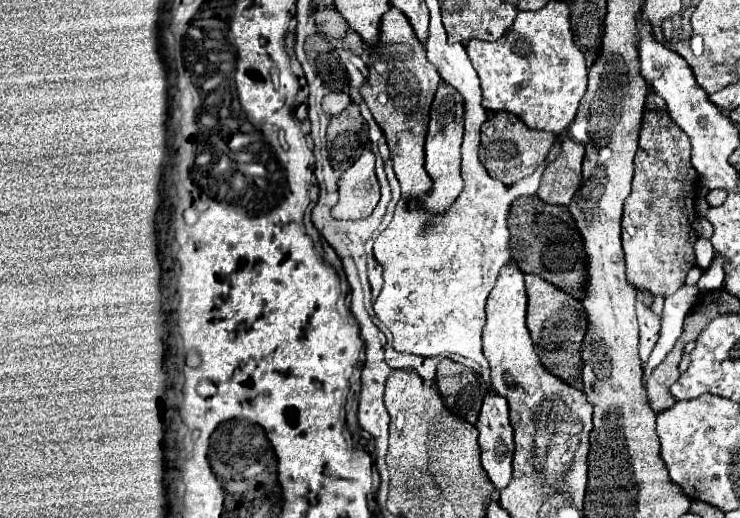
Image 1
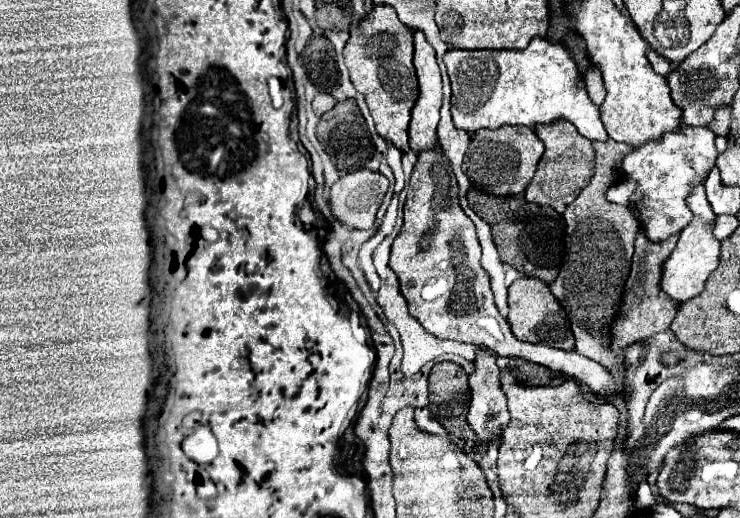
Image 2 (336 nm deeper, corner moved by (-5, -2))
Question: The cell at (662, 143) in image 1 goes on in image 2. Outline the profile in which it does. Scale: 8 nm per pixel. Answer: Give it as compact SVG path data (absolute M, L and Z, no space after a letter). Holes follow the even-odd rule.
M639 230L635 240L633 266L625 282L625 292L621 298L621 306L617 310L617 318L613 320L613 326L611 326L611 350L619 352L633 342L639 342L653 334L669 330L669 324L673 322L679 306L673 304L671 298L663 296L659 288L659 280L661 280L661 266L667 260L667 256L673 252L675 244L677 244L677 236L671 236L665 242L653 244L647 240L647 236L643 236L643 230Z

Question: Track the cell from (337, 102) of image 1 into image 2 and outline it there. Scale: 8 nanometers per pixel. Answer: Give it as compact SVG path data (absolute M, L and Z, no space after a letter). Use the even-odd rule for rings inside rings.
M321 92L321 94L317 94L317 96L313 98L311 106L313 106L313 112L315 112L317 116L323 116L325 112L329 112L329 110L335 106L335 102L337 102L337 100L335 100L331 94Z

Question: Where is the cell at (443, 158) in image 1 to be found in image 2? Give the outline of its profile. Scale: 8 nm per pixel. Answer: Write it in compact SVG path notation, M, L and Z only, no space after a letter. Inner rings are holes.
M425 150L419 154L409 180L409 192L405 200L405 224L393 242L389 268L399 278L399 290L409 304L411 316L429 332L441 340L469 342L489 348L497 356L517 356L569 378L575 378L589 388L595 396L613 398L631 396L631 384L617 384L605 366L571 350L557 350L543 344L519 342L507 320L499 314L493 292L489 288L487 272L481 266L481 246L475 234L473 222L465 216L457 200L457 180L449 166L447 156L437 150Z

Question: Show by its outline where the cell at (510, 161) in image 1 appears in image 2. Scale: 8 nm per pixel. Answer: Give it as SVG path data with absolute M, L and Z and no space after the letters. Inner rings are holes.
M503 126L497 130L479 130L471 138L463 170L471 180L471 186L479 192L493 196L517 196L531 182L541 154L543 142L537 138L533 128Z

